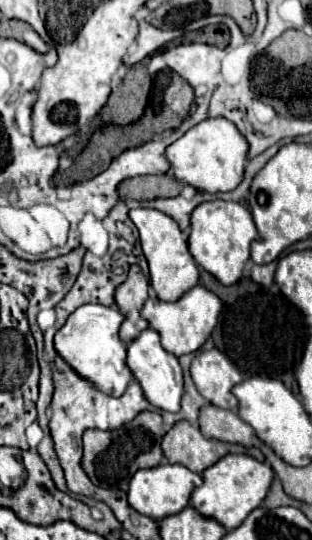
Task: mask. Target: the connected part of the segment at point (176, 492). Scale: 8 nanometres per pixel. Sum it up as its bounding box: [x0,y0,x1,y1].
[127,463,203,519]

